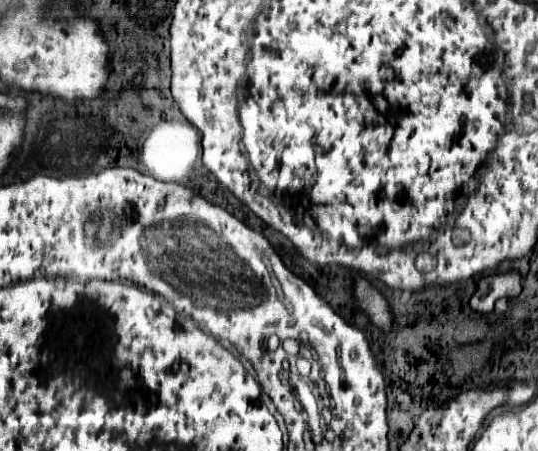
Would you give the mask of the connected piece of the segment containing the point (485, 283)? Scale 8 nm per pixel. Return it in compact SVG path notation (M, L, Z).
M517 272L495 274L481 278L475 294L469 300L471 310L479 314L491 314L499 298L515 298L521 292L521 276Z

